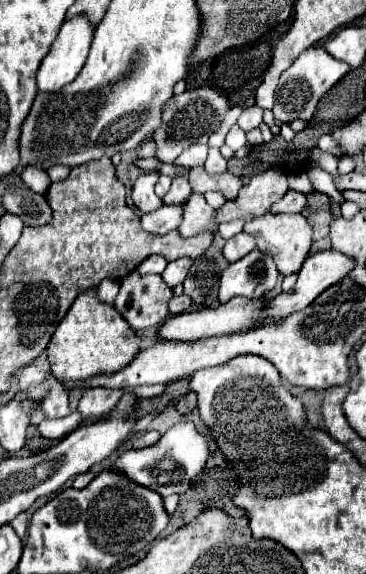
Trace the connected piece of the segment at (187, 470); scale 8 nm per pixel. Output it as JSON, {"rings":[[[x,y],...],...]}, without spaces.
{"rings":[[[175,424],[173,428],[169,428],[157,444],[141,448],[141,450],[123,450],[119,454],[119,458],[115,460],[115,464],[111,466],[111,470],[121,472],[123,476],[127,476],[131,482],[135,484],[143,484],[145,488],[151,488],[155,492],[159,492],[161,496],[169,496],[169,494],[183,494],[189,490],[193,478],[205,468],[207,460],[197,460],[197,462],[189,462],[189,454],[187,448],[179,448],[179,424]]]}

